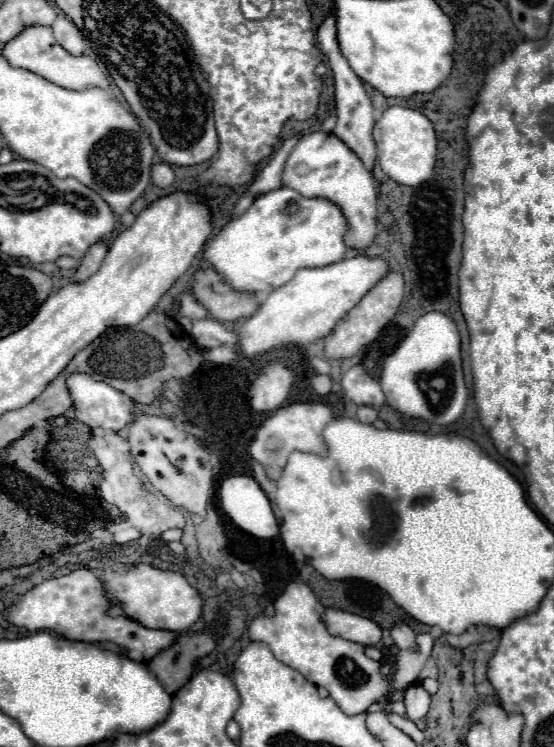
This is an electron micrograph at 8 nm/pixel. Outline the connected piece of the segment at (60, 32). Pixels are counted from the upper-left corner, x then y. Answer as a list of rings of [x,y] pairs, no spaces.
[[[58,14],[56,22],[52,24],[52,30],[54,30],[58,44],[72,56],[82,56],[86,52],[86,38],[72,24],[72,20],[68,20],[64,14]]]

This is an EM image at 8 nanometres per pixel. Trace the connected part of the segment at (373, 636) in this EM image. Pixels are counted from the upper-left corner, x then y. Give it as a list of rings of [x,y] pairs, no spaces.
[[[326,608],[320,618],[332,636],[340,636],[342,640],[358,642],[362,646],[374,646],[382,638],[382,630],[376,622],[362,618],[358,614],[348,614],[336,608]]]

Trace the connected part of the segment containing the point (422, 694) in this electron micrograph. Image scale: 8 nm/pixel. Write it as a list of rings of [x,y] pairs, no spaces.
[[[412,684],[404,694],[404,706],[406,706],[406,718],[410,722],[418,722],[430,710],[430,694],[420,684]]]

